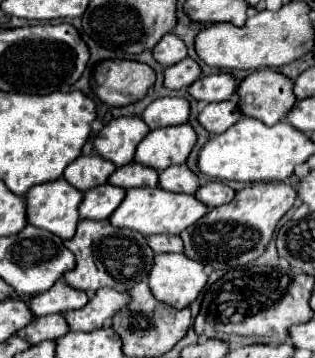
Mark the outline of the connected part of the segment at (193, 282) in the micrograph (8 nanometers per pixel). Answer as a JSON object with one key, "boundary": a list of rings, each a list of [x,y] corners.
{"boundary":[[[163,253],[155,255],[149,287],[159,301],[175,309],[185,309],[199,297],[207,279],[203,263],[183,253]]]}

